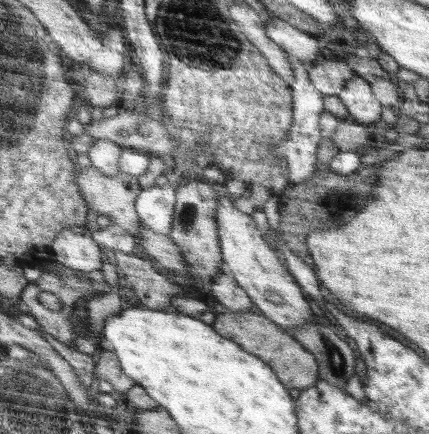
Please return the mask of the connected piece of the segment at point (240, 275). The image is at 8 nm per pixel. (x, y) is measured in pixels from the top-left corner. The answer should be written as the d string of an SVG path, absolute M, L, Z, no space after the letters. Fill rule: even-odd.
M227 194L225 199L220 199L219 195L218 227L224 264L237 284L247 292L257 312L269 317L288 333L297 330L303 323L315 321L309 320L313 314L299 286L295 284L293 276L281 266L277 254L265 244L261 232L255 228L255 222L251 220L251 215L243 214L241 209L237 209Z

